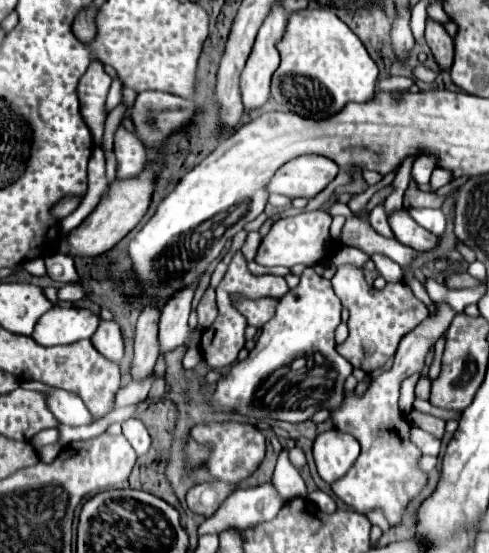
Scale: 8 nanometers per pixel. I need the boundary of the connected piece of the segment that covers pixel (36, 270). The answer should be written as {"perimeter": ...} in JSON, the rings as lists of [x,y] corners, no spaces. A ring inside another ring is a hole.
{"perimeter":[[[34,258],[34,260],[28,260],[24,262],[24,268],[34,274],[34,276],[44,276],[46,274],[46,266],[44,266],[44,260],[42,258]]]}

